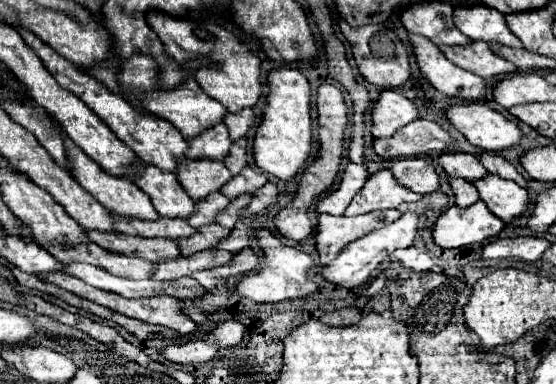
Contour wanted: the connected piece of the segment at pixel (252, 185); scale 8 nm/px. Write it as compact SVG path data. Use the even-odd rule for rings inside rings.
M245 167L237 177L231 179L231 183L227 183L227 187L223 187L223 195L227 195L229 199L235 199L241 193L255 193L265 183L267 183L267 177L263 173L257 173L251 167Z

